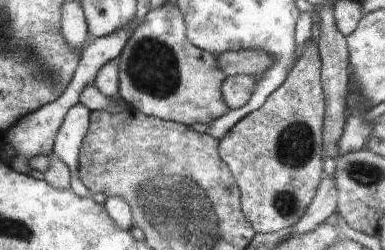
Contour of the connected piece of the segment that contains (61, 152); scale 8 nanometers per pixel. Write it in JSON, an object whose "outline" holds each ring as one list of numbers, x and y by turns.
{"outline":[[82,104,74,105,65,114,54,141,52,153,61,158,70,171,70,189,78,197,91,197,90,191,78,178,78,155,87,133,90,122,90,111]]}

